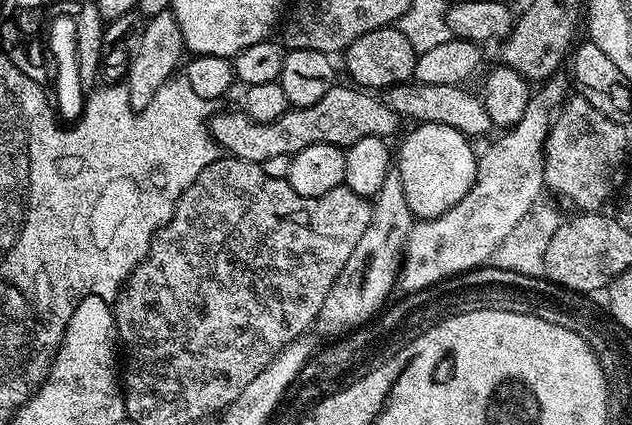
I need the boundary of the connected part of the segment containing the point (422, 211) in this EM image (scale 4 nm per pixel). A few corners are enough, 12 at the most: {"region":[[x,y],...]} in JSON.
{"region":[[418,123],[396,151],[408,208],[435,219],[472,189],[471,140]]}

